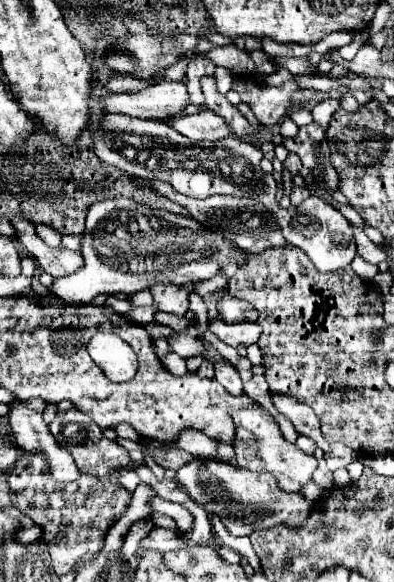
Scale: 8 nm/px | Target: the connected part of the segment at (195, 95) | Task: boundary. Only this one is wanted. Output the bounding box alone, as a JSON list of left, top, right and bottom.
[185,55,215,107]

